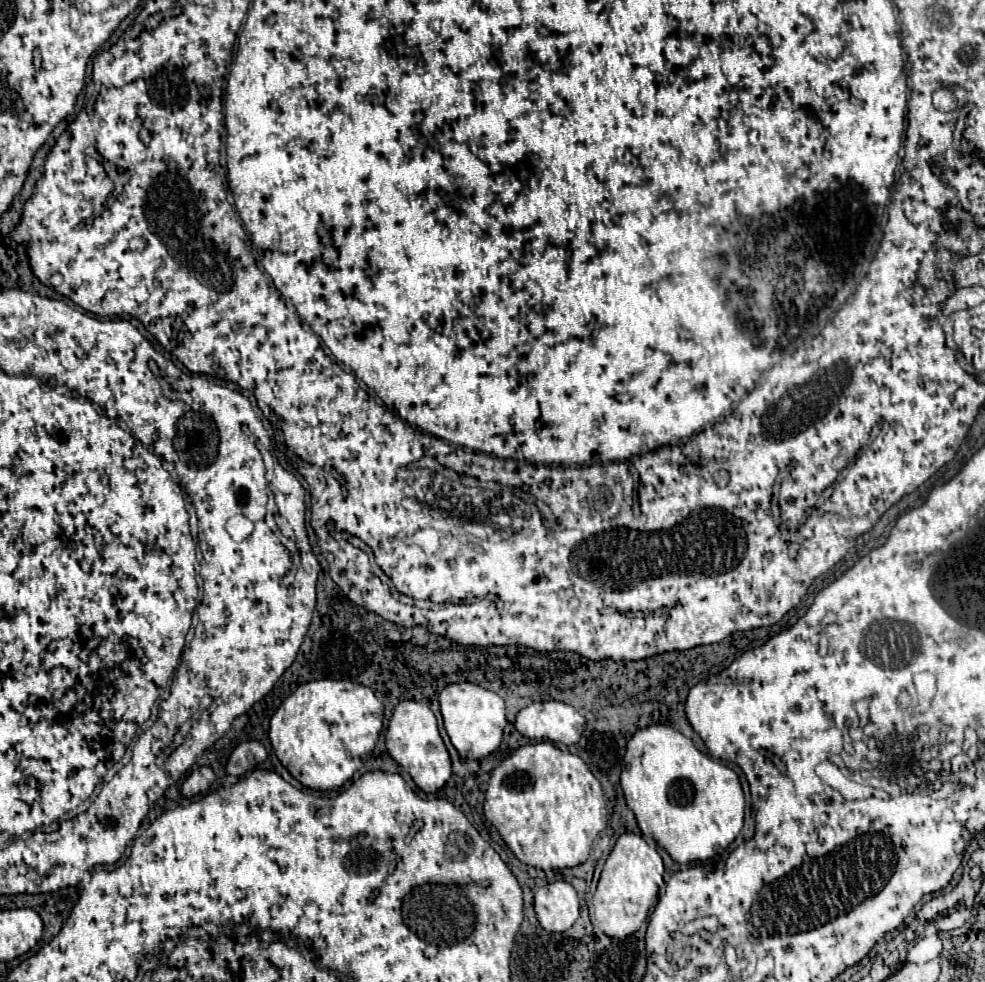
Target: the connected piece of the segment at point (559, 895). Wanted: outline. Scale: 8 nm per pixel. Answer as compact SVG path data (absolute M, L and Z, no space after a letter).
M552 882L534 894L534 910L546 932L564 932L580 916L576 890L568 882Z

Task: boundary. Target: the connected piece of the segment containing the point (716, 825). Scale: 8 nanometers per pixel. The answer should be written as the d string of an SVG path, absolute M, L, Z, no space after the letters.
M654 724L644 730L638 730L630 738L626 746L620 784L628 808L636 814L638 826L644 832L648 830L656 844L662 846L678 864L708 860L716 854L722 854L744 826L744 792L736 772L702 754L690 738L672 730L670 726Z

